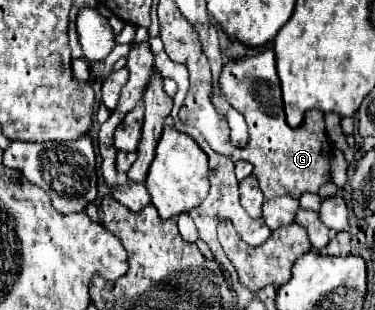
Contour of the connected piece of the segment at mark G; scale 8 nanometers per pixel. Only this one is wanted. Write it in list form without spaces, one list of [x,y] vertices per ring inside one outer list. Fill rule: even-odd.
[[[265,48],[255,56],[247,56],[243,62],[227,62],[223,66],[219,86],[229,104],[245,116],[249,126],[247,146],[235,148],[231,158],[247,160],[255,166],[253,174],[257,176],[265,198],[301,198],[301,194],[319,192],[323,184],[331,182],[329,154],[333,144],[325,132],[325,114],[321,110],[309,110],[299,128],[287,126],[275,70],[275,54],[271,48]]]

